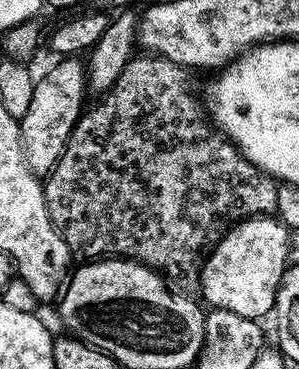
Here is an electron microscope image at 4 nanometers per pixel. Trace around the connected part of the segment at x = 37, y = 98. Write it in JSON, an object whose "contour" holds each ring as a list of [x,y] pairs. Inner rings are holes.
{"contour":[[[62,57],[57,62],[43,79],[41,76],[35,82],[32,105],[28,105],[28,113],[24,113],[20,120],[26,163],[32,173],[39,177],[49,175],[60,161],[70,140],[70,134],[84,114],[82,102],[85,101],[86,95],[88,96],[87,64],[78,57]]]}

